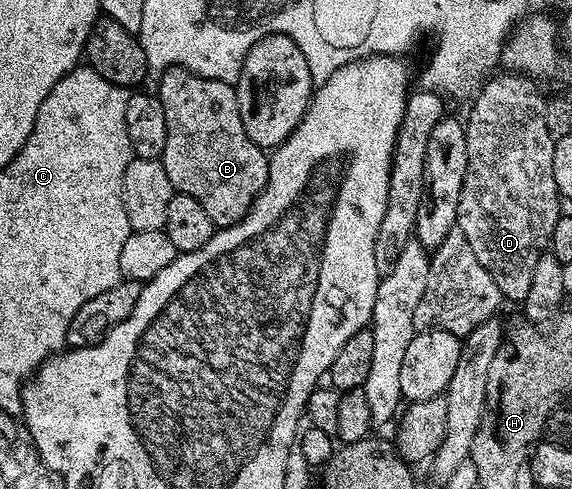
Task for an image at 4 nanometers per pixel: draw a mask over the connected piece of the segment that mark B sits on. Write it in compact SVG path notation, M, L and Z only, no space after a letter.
M173 65L170 69L161 70L159 77L162 78L158 81L156 96L164 107L164 123L168 123L168 135L164 139L164 151L160 160L164 171L168 171L168 179L173 183L177 192L184 195L192 195L192 199L196 199L196 203L200 203L200 207L204 207L204 211L208 214L208 219L212 219L212 223L218 229L226 229L230 225L235 225L237 221L244 219L246 212L254 206L254 200L264 191L270 174L270 159L267 150L261 149L256 143L252 143L252 139L248 139L248 131L244 131L244 119L240 119L237 88L231 82L201 77L199 73L193 73L179 65Z

